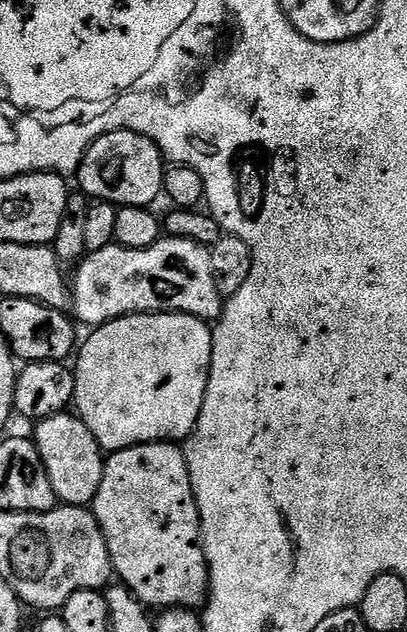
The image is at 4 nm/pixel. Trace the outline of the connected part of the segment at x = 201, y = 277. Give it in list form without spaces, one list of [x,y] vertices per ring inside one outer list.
[[[165,236],[145,249],[127,249],[113,243],[102,251],[88,253],[75,269],[70,313],[81,326],[105,325],[108,321],[129,317],[132,313],[189,313],[212,323],[224,312],[226,301],[220,296],[214,283],[214,267],[209,246],[199,245],[181,237]]]

